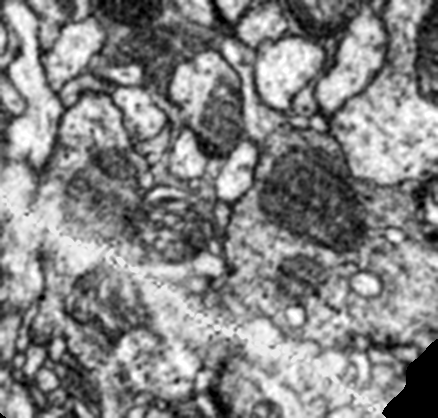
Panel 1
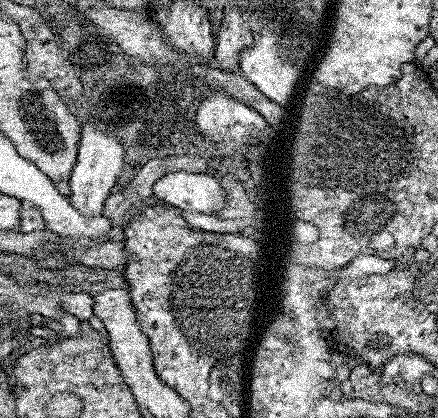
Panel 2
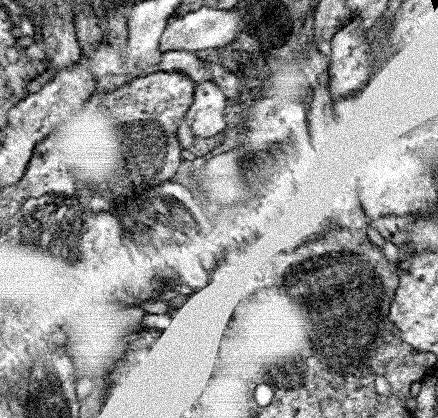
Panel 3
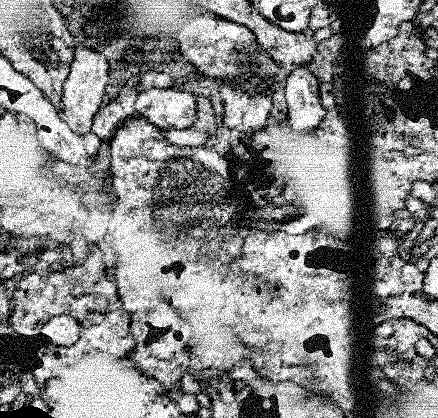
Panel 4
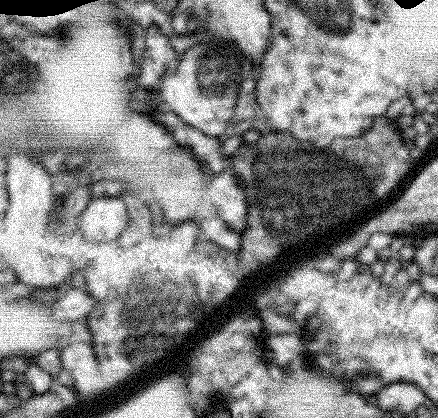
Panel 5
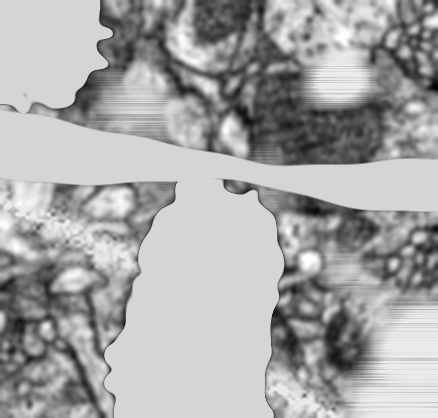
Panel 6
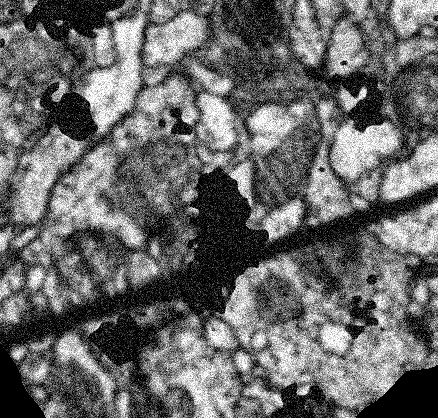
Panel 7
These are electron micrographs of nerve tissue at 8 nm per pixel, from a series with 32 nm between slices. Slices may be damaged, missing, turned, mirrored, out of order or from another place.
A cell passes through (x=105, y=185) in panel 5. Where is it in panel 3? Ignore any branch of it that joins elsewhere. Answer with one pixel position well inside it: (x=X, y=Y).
(x=228, y=84)

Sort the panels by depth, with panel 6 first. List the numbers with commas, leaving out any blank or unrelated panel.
6, 5, 2, 4, 3, 1, 7

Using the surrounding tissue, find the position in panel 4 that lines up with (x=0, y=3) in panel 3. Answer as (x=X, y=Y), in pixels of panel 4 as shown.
(x=20, y=274)

